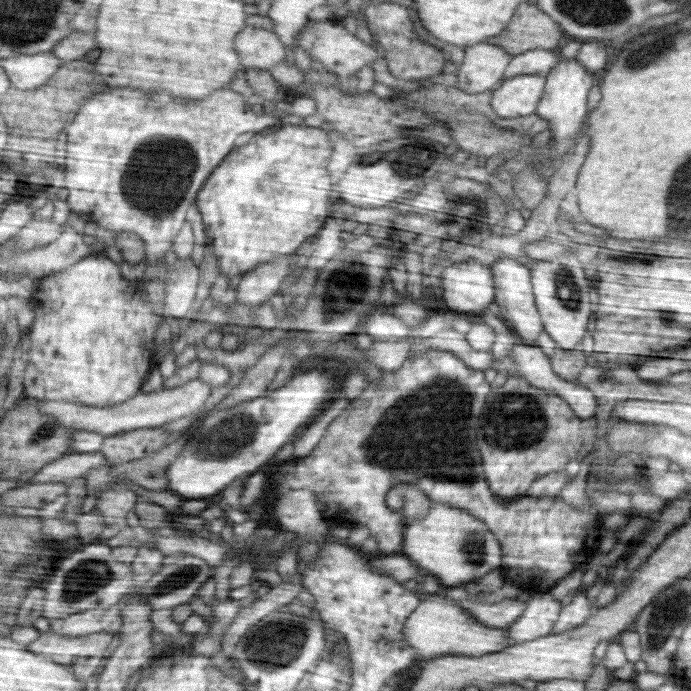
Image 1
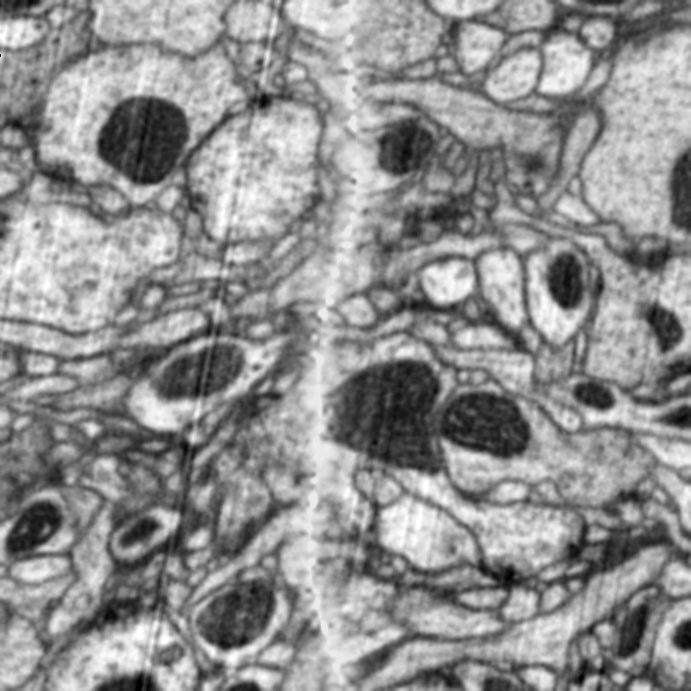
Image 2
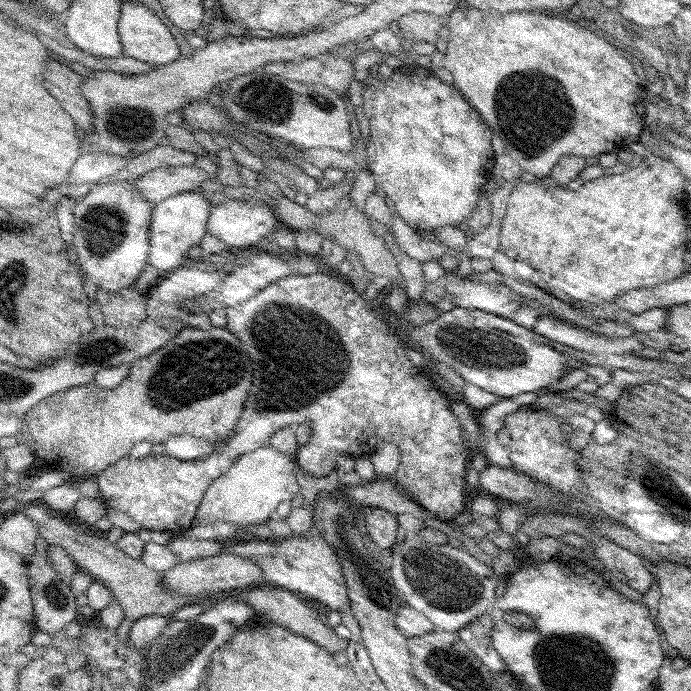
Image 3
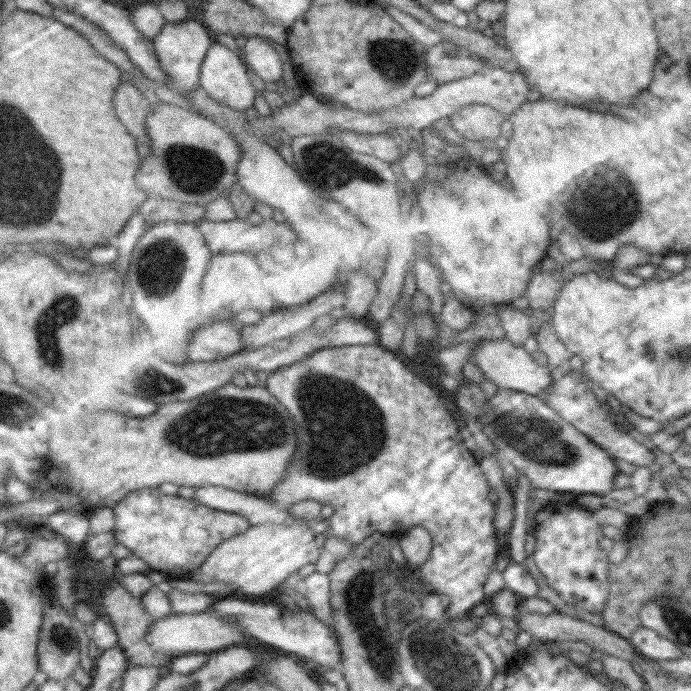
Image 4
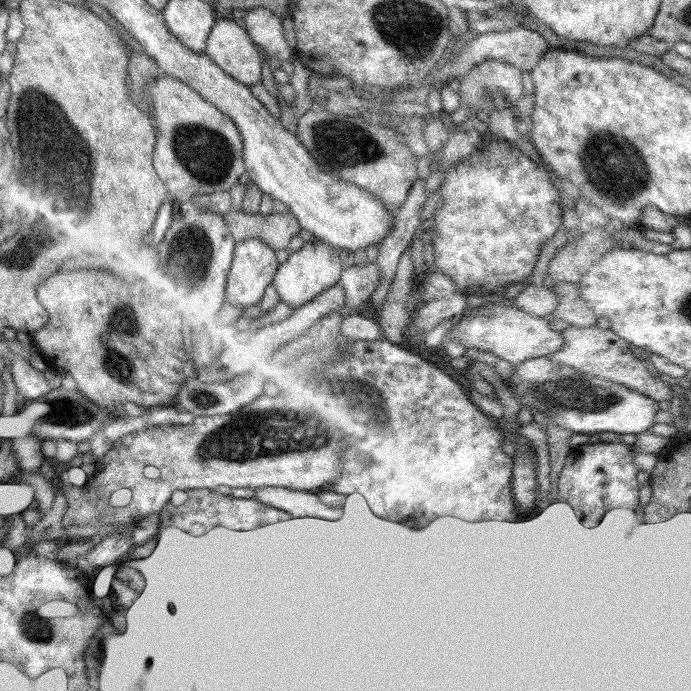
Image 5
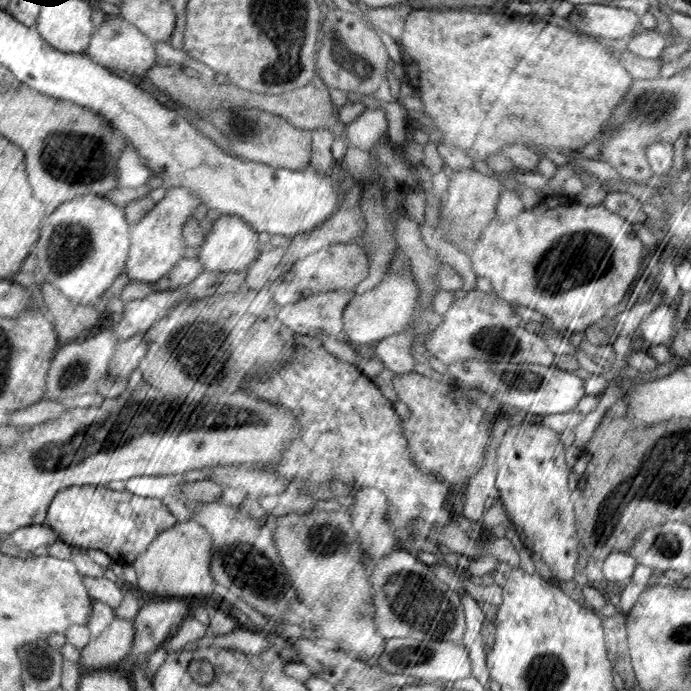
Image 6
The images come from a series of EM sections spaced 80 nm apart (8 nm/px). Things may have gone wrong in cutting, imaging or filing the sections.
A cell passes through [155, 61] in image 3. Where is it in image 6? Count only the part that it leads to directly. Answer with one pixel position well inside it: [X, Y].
[114, 45]

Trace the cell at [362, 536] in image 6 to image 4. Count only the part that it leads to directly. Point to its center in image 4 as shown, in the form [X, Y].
[416, 544]

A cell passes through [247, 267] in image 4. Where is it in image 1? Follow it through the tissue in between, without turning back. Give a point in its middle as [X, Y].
[514, 292]

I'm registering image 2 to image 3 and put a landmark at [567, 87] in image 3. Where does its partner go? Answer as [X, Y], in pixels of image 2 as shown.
[108, 113]

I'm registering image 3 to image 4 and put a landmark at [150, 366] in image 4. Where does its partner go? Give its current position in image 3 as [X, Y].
[106, 334]

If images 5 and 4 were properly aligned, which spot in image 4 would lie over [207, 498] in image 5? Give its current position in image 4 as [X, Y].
[157, 498]

